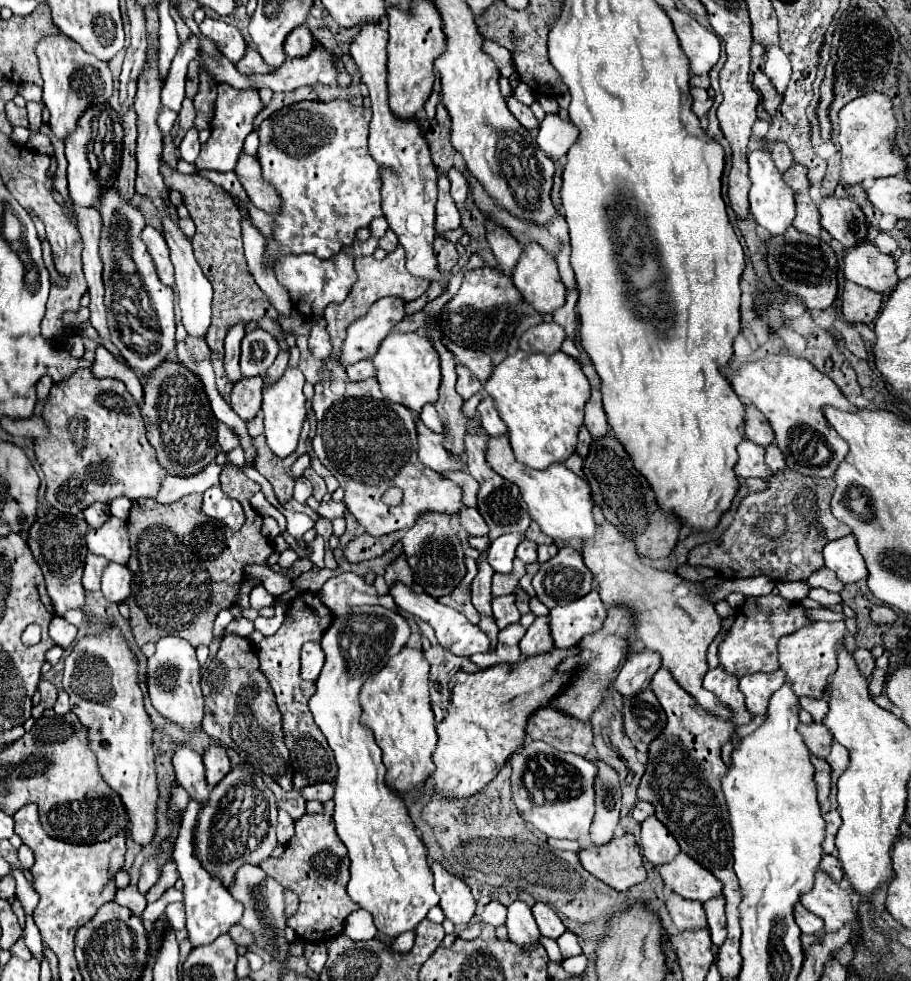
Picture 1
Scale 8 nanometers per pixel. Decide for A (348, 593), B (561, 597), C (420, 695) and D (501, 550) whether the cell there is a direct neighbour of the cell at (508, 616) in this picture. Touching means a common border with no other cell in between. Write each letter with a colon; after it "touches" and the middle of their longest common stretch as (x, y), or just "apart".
A: apart
B: apart
C: apart
D: apart

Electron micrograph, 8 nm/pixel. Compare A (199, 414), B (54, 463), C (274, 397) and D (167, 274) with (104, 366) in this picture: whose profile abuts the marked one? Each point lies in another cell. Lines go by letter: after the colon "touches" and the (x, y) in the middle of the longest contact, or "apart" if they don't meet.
A: touches (142, 393)
B: touches (117, 380)
C: apart
D: apart

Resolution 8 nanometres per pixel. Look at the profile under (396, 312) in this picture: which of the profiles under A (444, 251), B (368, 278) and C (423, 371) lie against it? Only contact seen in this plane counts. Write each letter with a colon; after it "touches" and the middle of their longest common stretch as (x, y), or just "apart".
A: apart
B: touches (364, 314)
C: touches (381, 342)

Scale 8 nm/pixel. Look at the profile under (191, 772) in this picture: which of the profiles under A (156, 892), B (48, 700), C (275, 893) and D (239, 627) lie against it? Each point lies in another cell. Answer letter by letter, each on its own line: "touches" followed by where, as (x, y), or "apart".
A: apart
B: apart
C: apart
D: apart

